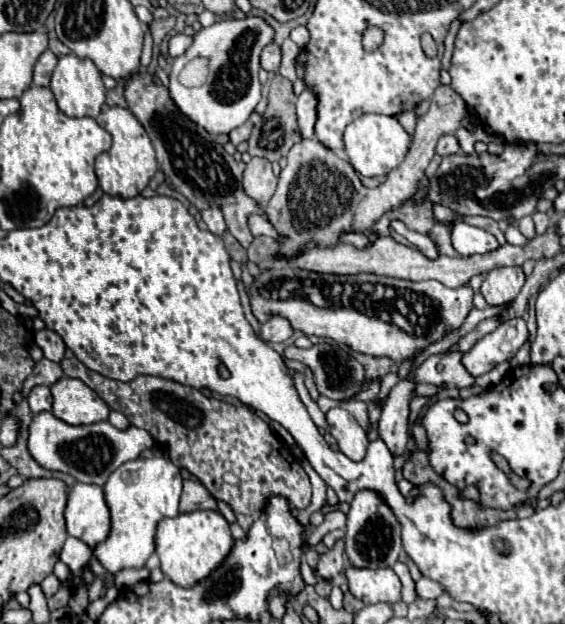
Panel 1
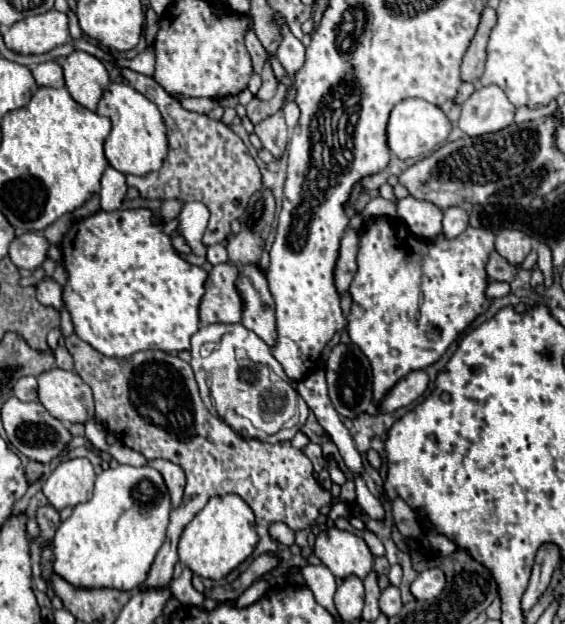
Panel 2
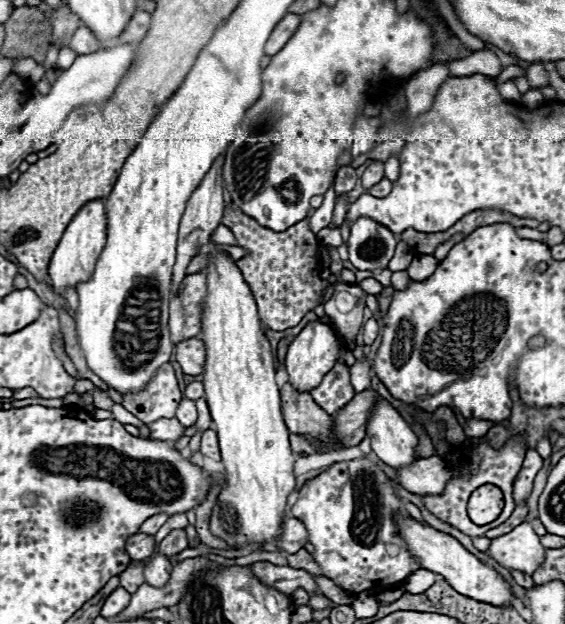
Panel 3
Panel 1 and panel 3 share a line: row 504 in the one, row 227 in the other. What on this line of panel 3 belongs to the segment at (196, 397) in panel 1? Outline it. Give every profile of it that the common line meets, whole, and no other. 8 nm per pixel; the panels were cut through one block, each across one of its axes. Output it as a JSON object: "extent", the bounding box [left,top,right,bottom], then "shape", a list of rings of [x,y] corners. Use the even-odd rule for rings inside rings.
{"extent":[222,204,328,332],"shape":[[[232,204],[230,208],[224,208],[222,224],[234,232],[238,246],[250,250],[250,254],[240,258],[236,264],[256,298],[258,314],[266,328],[272,328],[276,332],[292,328],[304,318],[306,312],[314,310],[320,304],[320,296],[328,284],[320,278],[318,238],[314,232],[310,232],[308,218],[284,232],[272,232],[256,224],[256,220]]]}

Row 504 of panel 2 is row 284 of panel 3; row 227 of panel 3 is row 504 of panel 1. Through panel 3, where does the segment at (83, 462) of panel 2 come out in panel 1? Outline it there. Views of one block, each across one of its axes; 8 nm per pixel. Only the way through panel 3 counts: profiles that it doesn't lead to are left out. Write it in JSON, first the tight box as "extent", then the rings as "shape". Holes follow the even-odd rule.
{"extent":[64,482,110,548],"shape":[[[76,482],[70,488],[64,518],[68,534],[82,540],[90,548],[96,548],[110,534],[110,510],[102,488],[96,484]]]}

